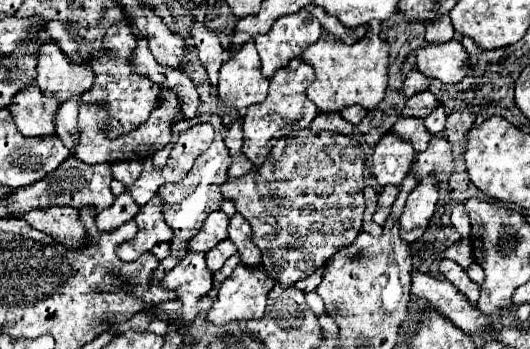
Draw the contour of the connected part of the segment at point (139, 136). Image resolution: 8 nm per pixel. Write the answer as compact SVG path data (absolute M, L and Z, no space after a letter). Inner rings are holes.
M160 90L160 104L158 108L152 112L152 116L148 118L146 124L142 124L138 130L128 132L116 140L108 140L106 130L102 130L102 124L106 122L106 108L102 106L80 106L80 116L78 116L78 132L80 132L80 142L74 148L74 156L86 164L98 164L98 162L106 162L106 164L114 164L120 160L144 160L150 154L154 154L156 150L160 150L164 144L170 142L170 134L172 134L172 124L178 120L180 116L180 102L176 98L176 94L172 90Z

